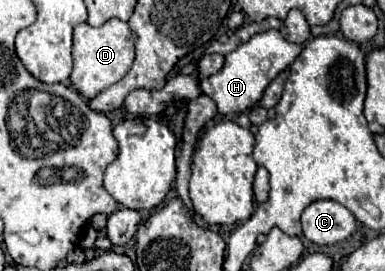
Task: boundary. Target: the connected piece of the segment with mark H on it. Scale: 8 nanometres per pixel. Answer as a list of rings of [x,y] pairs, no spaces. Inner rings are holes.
[[[268,29],[264,33],[258,33],[250,41],[242,43],[236,51],[226,55],[226,63],[224,63],[224,69],[220,73],[202,79],[202,93],[210,95],[216,101],[218,111],[222,115],[242,113],[244,109],[250,109],[260,101],[268,83],[280,71],[284,71],[288,65],[292,65],[294,59],[300,55],[300,51],[302,51],[302,45],[286,41],[280,35],[280,31],[276,31],[276,29]]]

